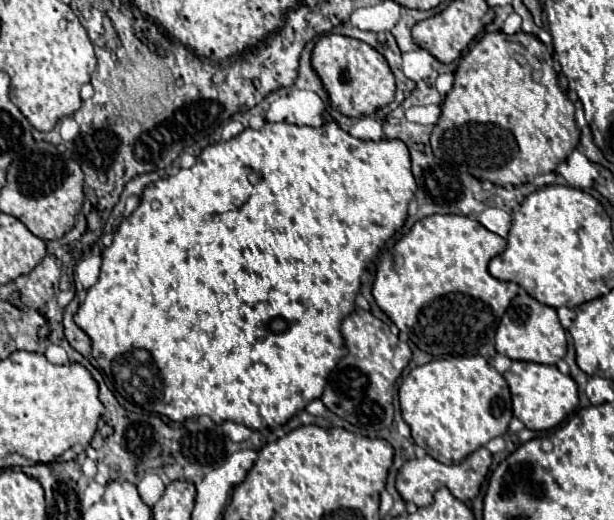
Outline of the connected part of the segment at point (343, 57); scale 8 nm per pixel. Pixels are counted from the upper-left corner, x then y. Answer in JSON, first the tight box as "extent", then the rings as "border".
{"extent":[311,33,395,119],"border":[[[333,33],[323,35],[315,43],[311,65],[329,95],[331,107],[345,117],[355,119],[363,115],[373,115],[377,109],[393,101],[395,79],[385,57],[359,39],[351,39],[347,35],[333,35]]]}

